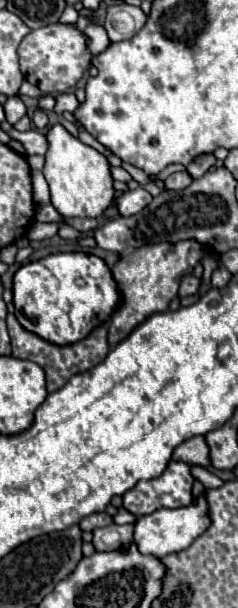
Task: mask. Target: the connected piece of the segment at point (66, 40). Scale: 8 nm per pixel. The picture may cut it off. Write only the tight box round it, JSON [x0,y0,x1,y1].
[19,23,91,95]

